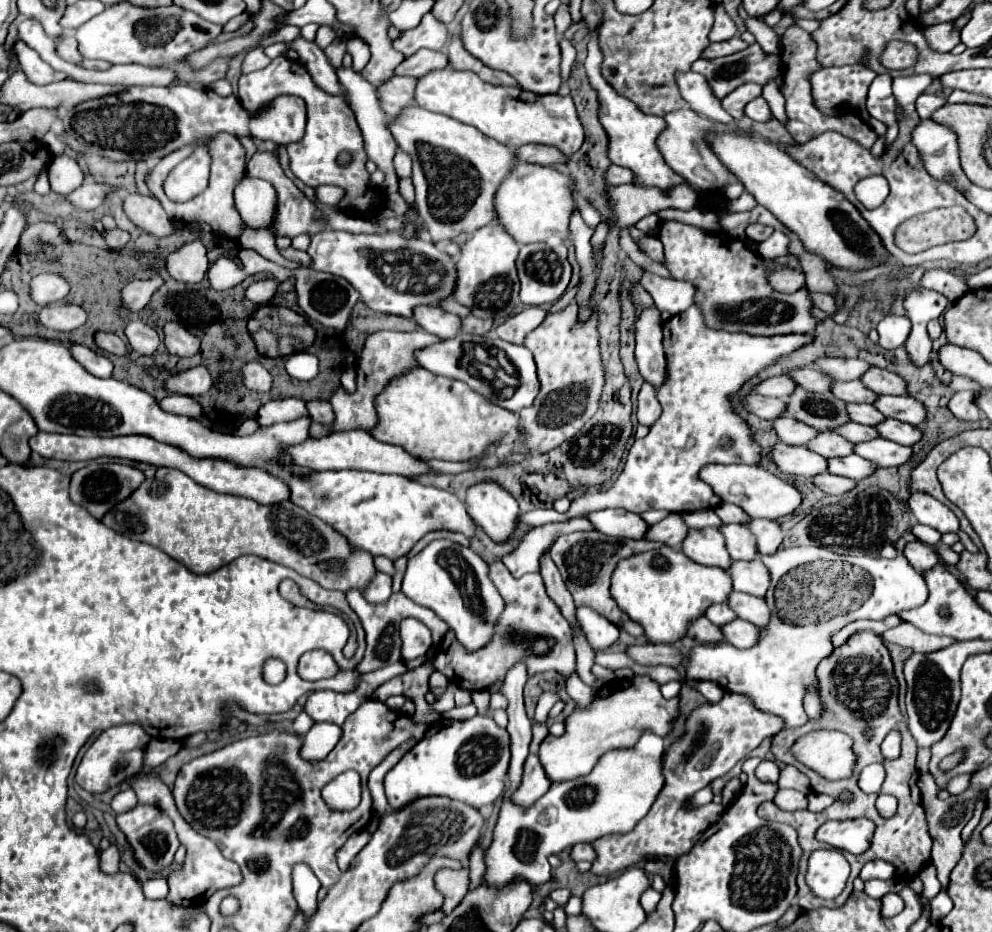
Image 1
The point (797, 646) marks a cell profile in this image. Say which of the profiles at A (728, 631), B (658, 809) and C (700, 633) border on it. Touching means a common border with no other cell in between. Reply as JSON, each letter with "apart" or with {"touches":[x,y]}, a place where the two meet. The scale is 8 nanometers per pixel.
{"A":{"touches":[745,647]},"B":{"touches":[759,707]},"C":{"touches":[710,643]}}

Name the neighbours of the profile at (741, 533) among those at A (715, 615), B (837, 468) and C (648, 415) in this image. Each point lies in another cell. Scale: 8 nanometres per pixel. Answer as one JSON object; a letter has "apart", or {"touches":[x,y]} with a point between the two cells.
{"A":"apart","B":"apart","C":"apart"}

